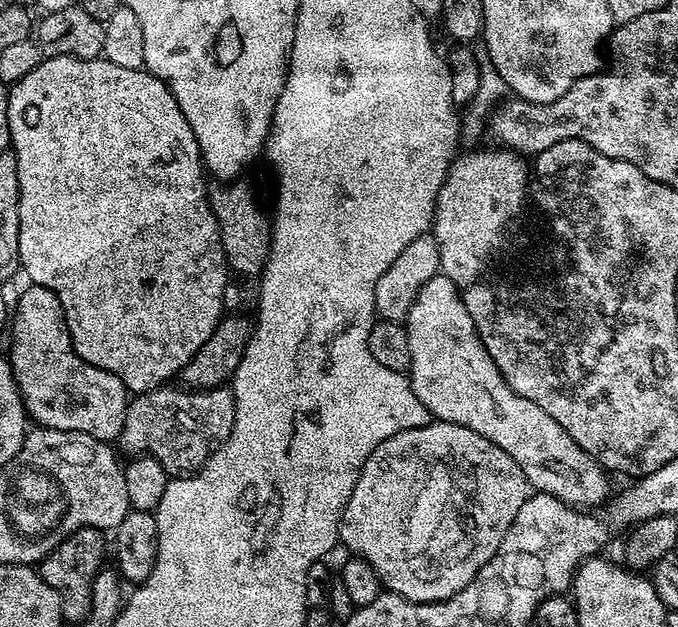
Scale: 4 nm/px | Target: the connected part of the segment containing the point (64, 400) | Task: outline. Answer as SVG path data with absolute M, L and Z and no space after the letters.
M34 283L27 285L20 293L20 300L10 320L12 328L12 356L10 363L20 397L24 400L24 411L42 428L66 430L90 434L95 440L112 442L119 437L124 425L124 415L128 409L130 393L124 383L114 374L98 366L90 366L74 350L68 327L64 321L64 311L60 308L58 298L50 290Z

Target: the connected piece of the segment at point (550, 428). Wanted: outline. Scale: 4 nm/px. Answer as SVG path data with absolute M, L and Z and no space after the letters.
M443 274L435 276L426 282L426 286L422 286L422 290L418 290L418 298L414 298L414 306L410 306L408 311L406 327L410 338L412 389L422 406L426 406L437 421L461 424L494 442L494 446L506 450L506 454L518 462L522 474L526 474L529 485L536 492L550 494L571 508L592 510L595 504L603 505L609 499L610 476L600 463L586 454L586 450L582 450L582 446L578 446L578 442L574 442L574 438L570 438L570 434L566 434L566 430L562 430L562 426L558 426L558 422L554 422L554 418L550 418L542 406L534 406L534 402L510 390L476 332L476 323L466 310L461 289L450 282L450 278Z

